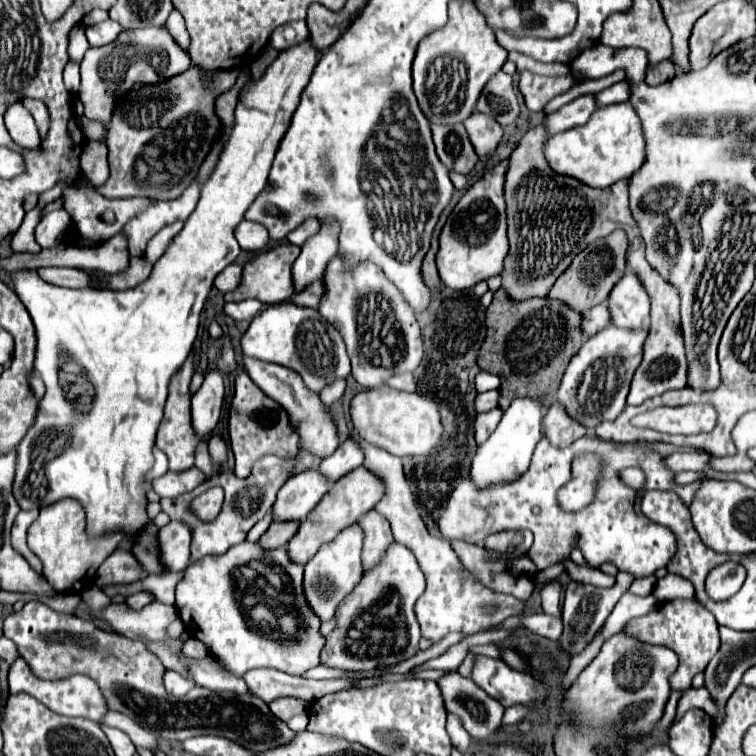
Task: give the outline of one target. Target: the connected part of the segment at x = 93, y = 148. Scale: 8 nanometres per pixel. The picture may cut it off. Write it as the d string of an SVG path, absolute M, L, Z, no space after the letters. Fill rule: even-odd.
M103 139L85 143L81 153L81 169L95 189L107 183L109 165L107 165L107 145L103 143Z

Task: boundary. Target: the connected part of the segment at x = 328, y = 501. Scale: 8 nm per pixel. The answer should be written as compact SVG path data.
M357 467L355 471L347 473L323 495L323 499L319 501L319 507L315 507L315 511L307 515L307 519L299 525L297 533L291 537L289 549L287 549L291 563L305 565L315 555L315 551L319 551L323 543L329 543L343 527L353 525L355 519L359 519L359 515L371 511L381 497L383 497L383 481L371 475L369 471L365 471L365 467Z

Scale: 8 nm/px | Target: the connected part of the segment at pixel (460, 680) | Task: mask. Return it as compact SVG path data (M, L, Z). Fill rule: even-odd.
M451 671L447 675L443 675L439 681L437 681L441 693L443 693L443 699L445 699L445 707L449 713L457 715L461 719L461 725L465 727L465 731L477 739L477 741L485 741L489 735L493 735L499 727L501 727L501 719L503 719L503 713L505 713L505 707L491 699L483 689L479 689L471 679L467 677L461 677L457 671Z

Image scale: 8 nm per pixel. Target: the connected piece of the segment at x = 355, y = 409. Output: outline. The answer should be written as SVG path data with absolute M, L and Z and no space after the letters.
M385 385L365 389L351 399L351 421L363 439L397 457L429 455L443 433L439 405L435 401L427 401L419 393L397 391Z

